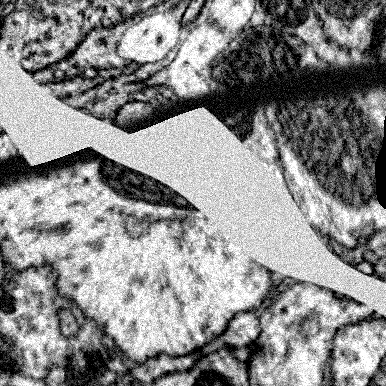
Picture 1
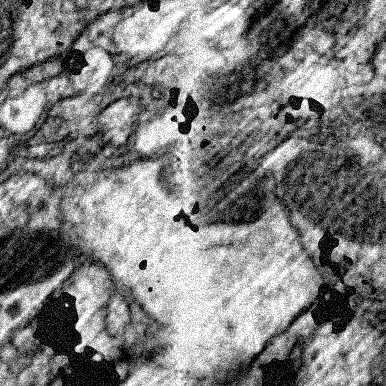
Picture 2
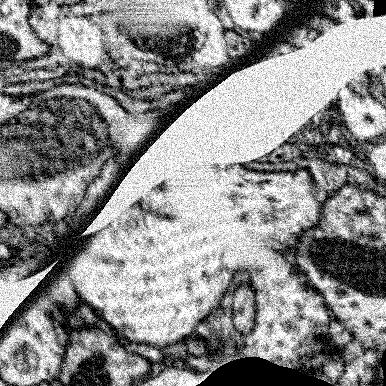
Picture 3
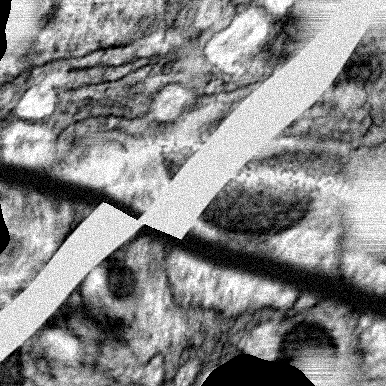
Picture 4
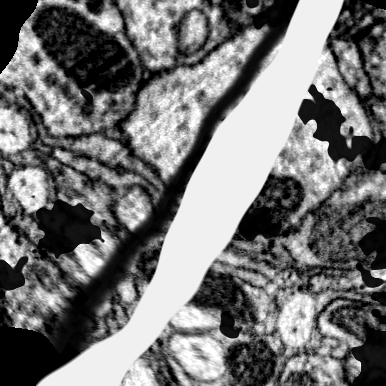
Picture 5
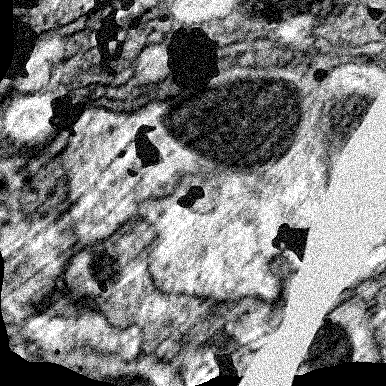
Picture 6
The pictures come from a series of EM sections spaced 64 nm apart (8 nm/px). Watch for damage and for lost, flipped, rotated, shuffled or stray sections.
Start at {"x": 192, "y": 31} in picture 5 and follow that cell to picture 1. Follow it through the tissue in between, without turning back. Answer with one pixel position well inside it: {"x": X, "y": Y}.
{"x": 68, "y": 327}

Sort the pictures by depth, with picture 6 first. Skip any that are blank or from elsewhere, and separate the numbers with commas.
6, 4, 1, 3, 2, 5

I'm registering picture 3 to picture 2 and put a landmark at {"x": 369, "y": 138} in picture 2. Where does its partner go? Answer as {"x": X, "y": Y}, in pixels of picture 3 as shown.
{"x": 25, "y": 80}

